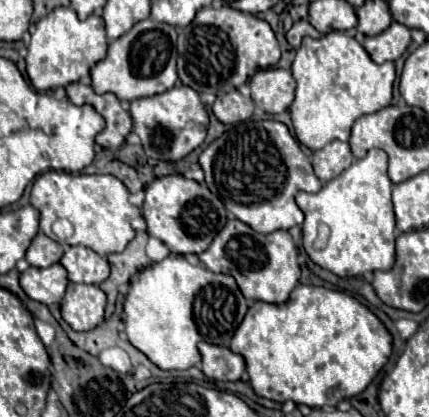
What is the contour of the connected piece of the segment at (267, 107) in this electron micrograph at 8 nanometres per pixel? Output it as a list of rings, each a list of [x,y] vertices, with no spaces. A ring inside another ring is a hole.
[[[283,68],[257,70],[249,80],[249,88],[255,106],[267,114],[285,112],[295,96],[295,80],[291,70]]]

